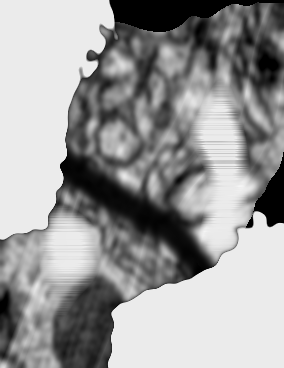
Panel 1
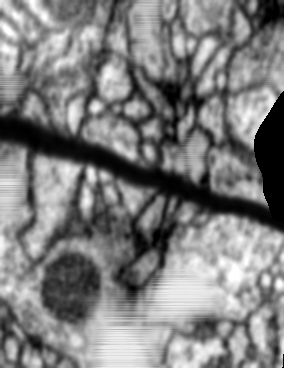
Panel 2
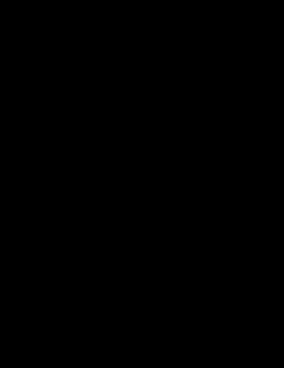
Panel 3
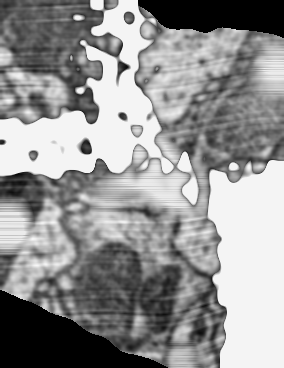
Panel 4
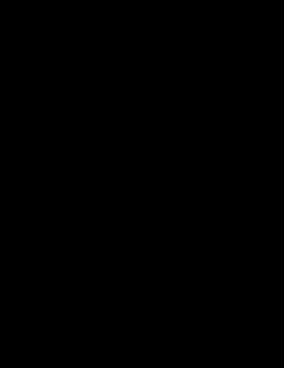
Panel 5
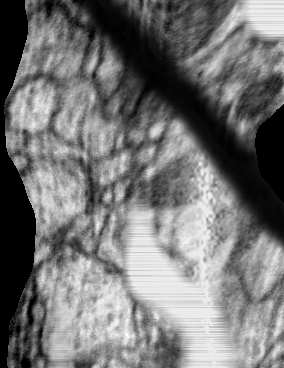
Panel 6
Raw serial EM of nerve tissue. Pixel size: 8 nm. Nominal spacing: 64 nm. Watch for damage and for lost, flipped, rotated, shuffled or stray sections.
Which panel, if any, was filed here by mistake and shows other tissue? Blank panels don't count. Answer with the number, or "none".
4

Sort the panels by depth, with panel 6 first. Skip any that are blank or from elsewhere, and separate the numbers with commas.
6, 2, 1

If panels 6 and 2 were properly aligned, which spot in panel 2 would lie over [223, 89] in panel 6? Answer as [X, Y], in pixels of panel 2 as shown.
[19, 61]

